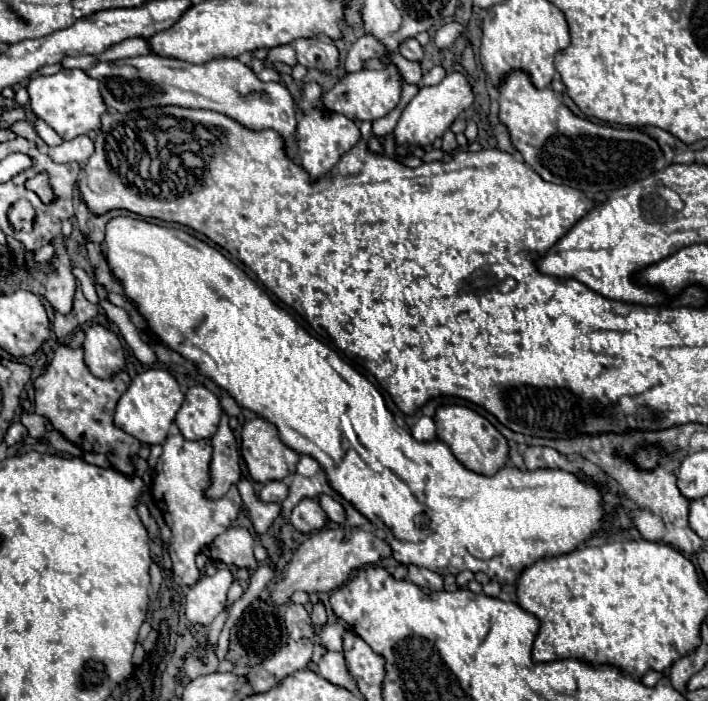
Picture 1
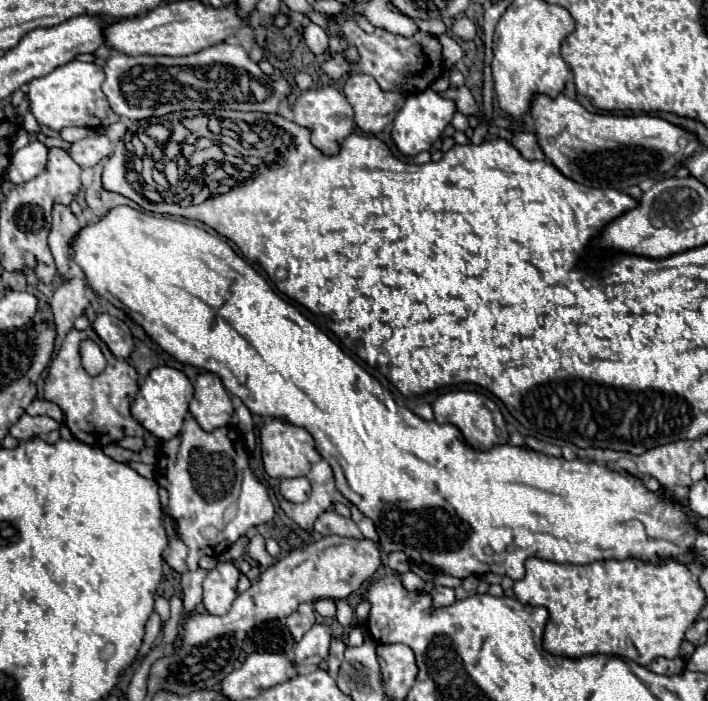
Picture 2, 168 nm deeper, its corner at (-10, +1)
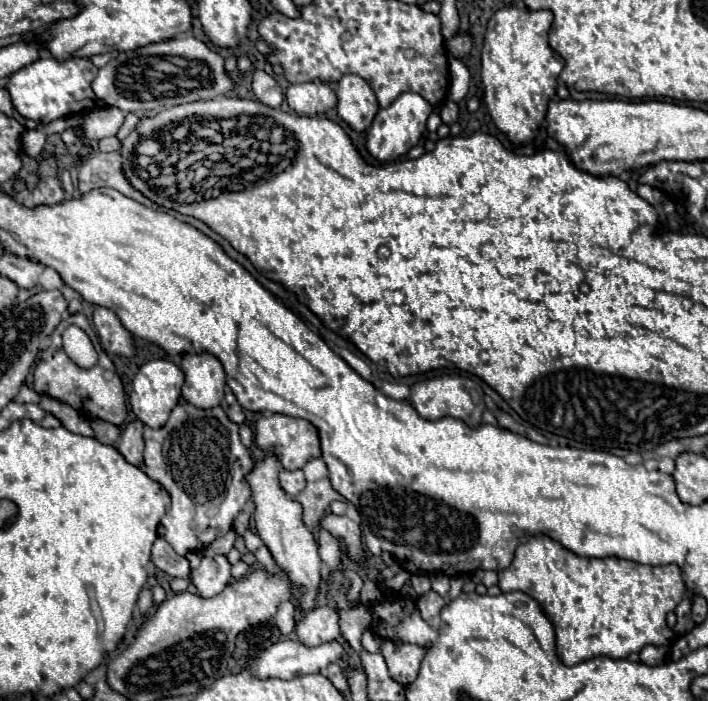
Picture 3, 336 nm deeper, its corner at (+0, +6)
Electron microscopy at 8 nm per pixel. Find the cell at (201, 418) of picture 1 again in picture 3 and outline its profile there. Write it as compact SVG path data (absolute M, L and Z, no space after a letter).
M185 353L181 361L185 373L183 399L195 407L211 409L223 399L225 371L221 361L209 353Z

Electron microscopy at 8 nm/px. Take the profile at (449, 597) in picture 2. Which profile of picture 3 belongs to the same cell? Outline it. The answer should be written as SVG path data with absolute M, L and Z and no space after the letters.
M429 591L425 595L421 595L417 601L415 601L417 609L419 609L419 615L425 619L425 621L431 621L433 617L437 617L441 613L441 609L445 607L445 599L441 595L437 595L435 591Z

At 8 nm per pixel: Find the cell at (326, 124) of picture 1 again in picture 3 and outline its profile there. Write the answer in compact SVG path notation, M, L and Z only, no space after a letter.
M319 81L289 85L285 99L291 109L307 115L321 115L327 109L333 109L337 105L337 97L333 89Z

